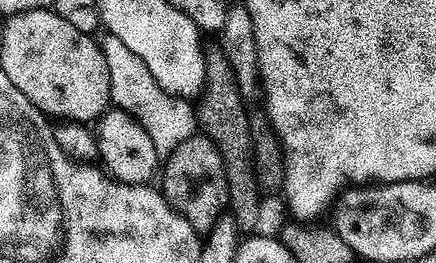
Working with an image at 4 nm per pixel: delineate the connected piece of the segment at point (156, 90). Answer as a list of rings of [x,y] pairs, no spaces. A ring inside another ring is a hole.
[[[105,33],[102,38],[102,49],[106,56],[106,68],[110,72],[108,97],[115,109],[128,114],[146,130],[150,140],[154,140],[157,151],[170,152],[182,140],[192,137],[198,130],[198,114],[189,101],[173,98],[150,76],[150,68],[118,40],[118,36]]]

